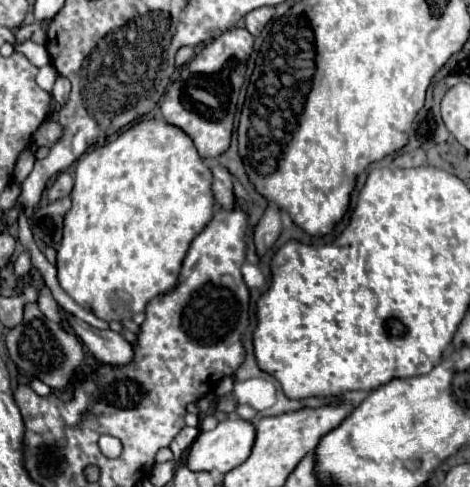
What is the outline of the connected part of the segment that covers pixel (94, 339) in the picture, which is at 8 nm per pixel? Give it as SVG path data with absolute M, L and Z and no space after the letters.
M74 315L68 317L68 321L80 341L90 349L90 353L98 361L114 367L126 367L134 361L134 347L120 333L98 331Z

